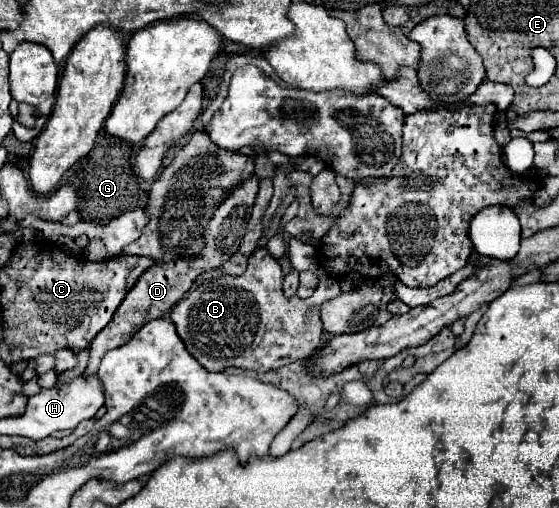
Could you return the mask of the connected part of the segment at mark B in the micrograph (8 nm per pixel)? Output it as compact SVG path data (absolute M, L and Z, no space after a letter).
M257 248L247 264L245 274L229 276L229 274L213 274L213 278L199 280L189 294L177 302L171 310L171 320L177 328L177 334L187 346L187 352L209 372L223 372L225 368L247 368L257 372L267 372L291 364L295 360L305 360L313 354L317 346L321 346L321 320L319 306L342 293L337 280L321 282L311 298L285 298L283 296L283 270L279 262L269 254L267 248Z

